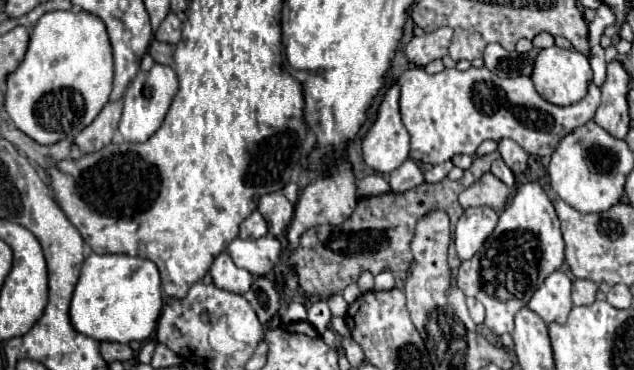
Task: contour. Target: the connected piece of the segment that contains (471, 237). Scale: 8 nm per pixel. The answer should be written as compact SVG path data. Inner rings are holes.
M475 206L467 208L463 216L457 222L455 228L455 252L457 258L469 260L475 256L475 252L483 246L487 236L493 232L497 224L497 212L489 206Z

